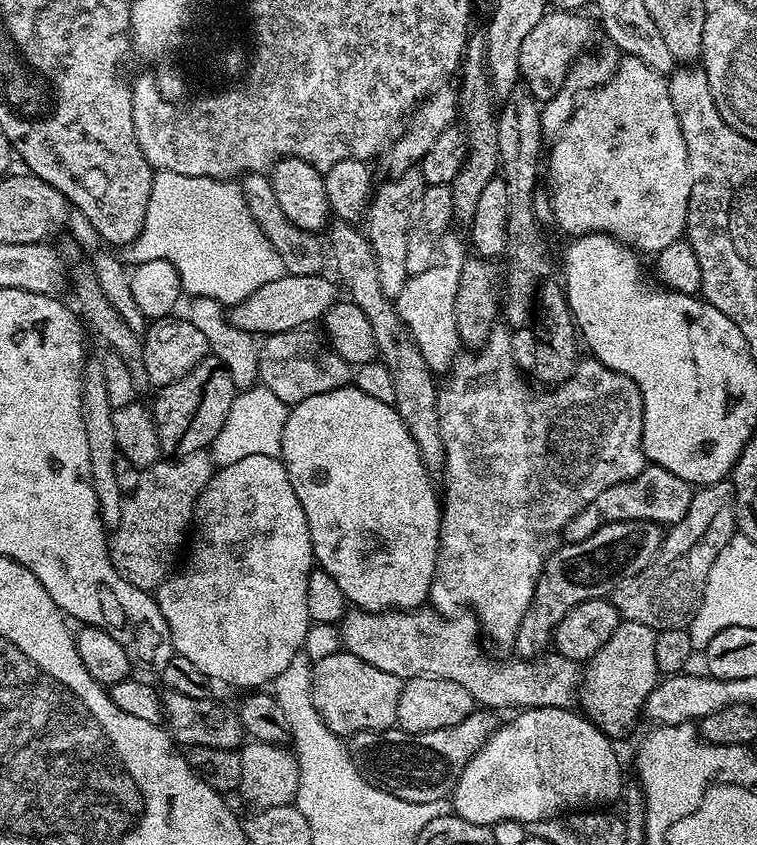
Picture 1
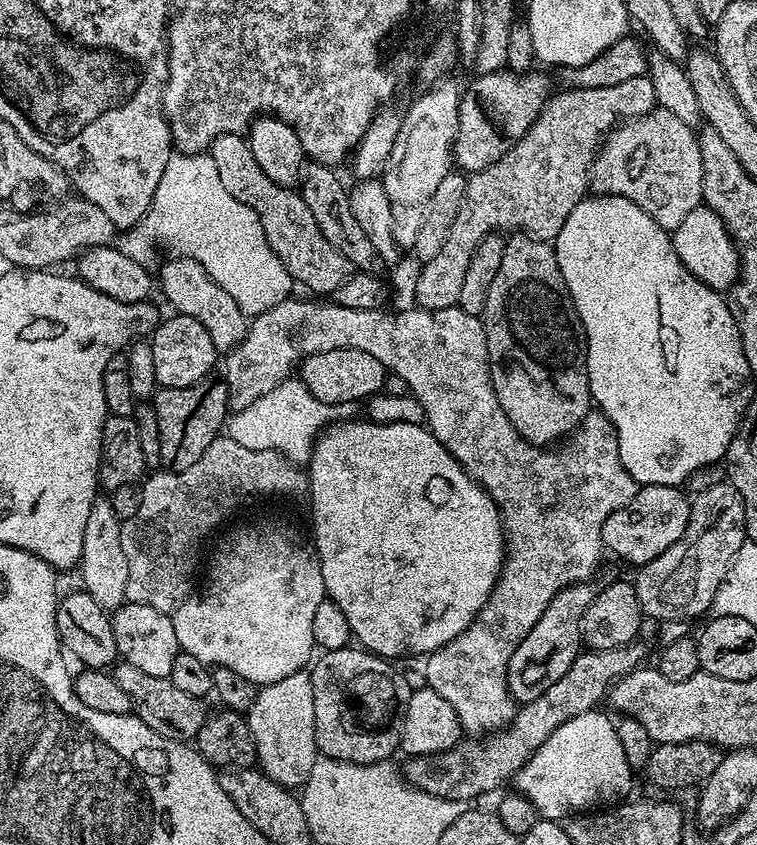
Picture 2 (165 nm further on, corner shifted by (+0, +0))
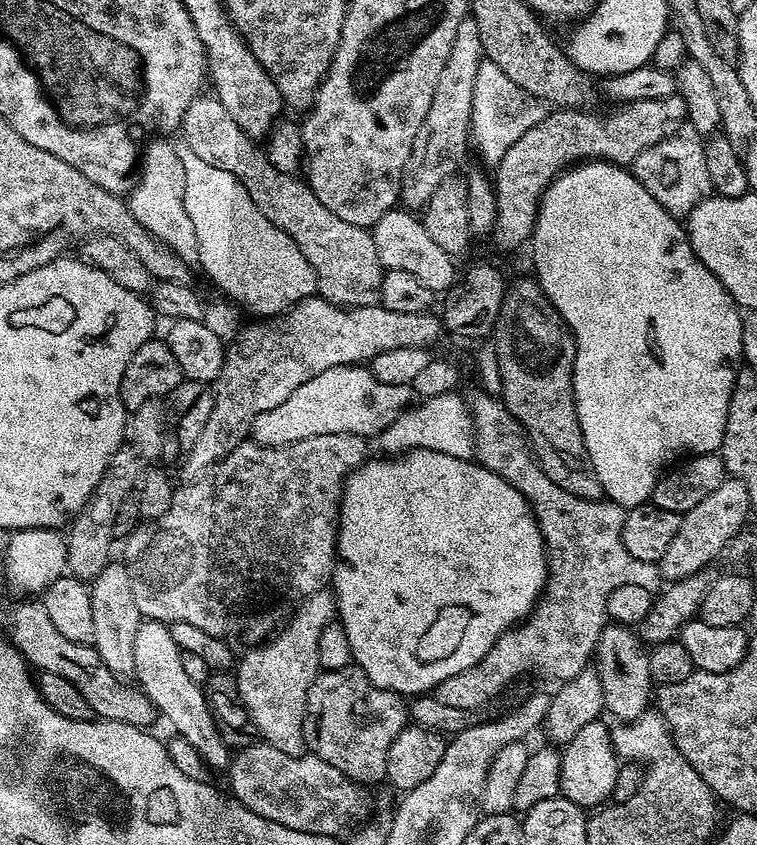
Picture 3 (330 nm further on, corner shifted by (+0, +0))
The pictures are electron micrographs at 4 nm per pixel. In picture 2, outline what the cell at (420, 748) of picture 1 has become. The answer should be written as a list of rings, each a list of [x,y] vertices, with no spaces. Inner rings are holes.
[[[633,642],[615,648],[614,650],[581,651],[576,661],[542,694],[534,698],[534,702],[517,707],[516,718],[511,724],[493,731],[483,737],[484,744],[479,744],[479,739],[464,738],[450,750],[430,754],[429,756],[409,756],[402,764],[402,775],[412,787],[422,790],[426,794],[434,794],[438,798],[450,798],[451,800],[475,801],[475,796],[483,792],[492,792],[499,784],[504,784],[513,779],[519,768],[529,760],[562,726],[562,722],[570,722],[578,714],[586,714],[597,707],[599,700],[607,697],[611,687],[616,681],[627,676],[629,672],[641,667],[645,663],[644,655],[648,648],[641,642]]]

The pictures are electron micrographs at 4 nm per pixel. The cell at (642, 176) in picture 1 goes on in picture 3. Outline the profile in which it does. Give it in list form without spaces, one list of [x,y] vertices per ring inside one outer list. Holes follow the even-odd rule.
[[[684,136],[661,138],[656,144],[643,148],[630,163],[630,171],[639,184],[657,200],[667,212],[680,218],[691,212],[693,205],[712,192],[706,174],[704,149]]]

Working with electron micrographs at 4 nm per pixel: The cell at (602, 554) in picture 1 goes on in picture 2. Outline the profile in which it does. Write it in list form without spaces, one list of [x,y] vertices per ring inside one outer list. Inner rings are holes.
[[[581,582],[564,588],[542,610],[542,618],[534,622],[530,634],[518,642],[518,650],[510,654],[508,663],[508,695],[517,705],[523,706],[534,702],[570,670],[570,666],[576,661],[582,651],[580,638],[580,623],[590,606],[590,602],[596,597],[598,588],[592,582]]]

